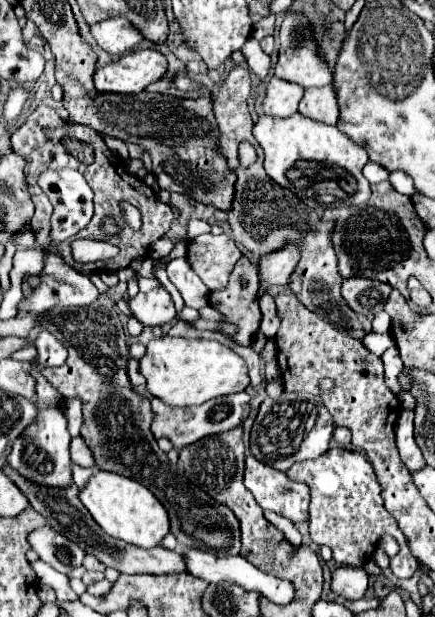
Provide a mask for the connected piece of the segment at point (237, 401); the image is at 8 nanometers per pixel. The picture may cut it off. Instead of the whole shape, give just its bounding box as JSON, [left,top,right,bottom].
[151,391,249,449]

